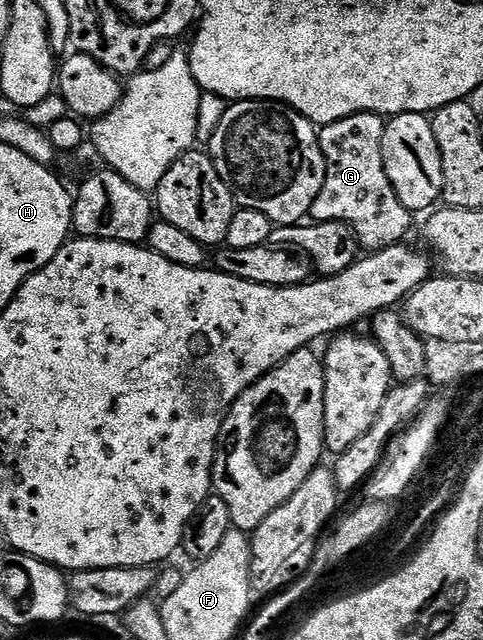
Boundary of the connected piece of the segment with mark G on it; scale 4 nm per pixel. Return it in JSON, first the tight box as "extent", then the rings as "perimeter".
{"extent":[312,113,415,251],"perimeter":[[[356,113],[319,129],[325,156],[325,182],[319,199],[313,204],[312,220],[342,221],[344,225],[350,225],[358,246],[365,251],[402,244],[415,221],[414,214],[399,203],[399,195],[395,195],[395,187],[391,187],[391,179],[387,179],[383,167],[386,124],[386,118],[377,113]]]}

